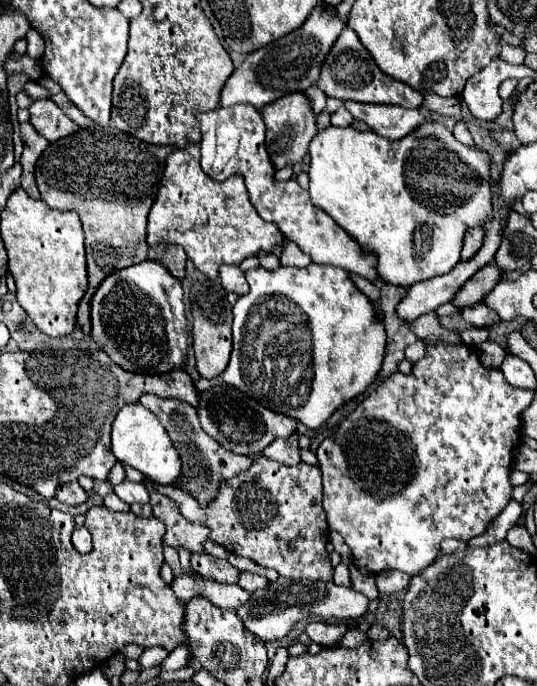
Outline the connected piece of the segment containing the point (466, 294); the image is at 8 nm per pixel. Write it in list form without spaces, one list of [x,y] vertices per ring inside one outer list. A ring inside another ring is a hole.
[[[487,264],[485,268],[481,268],[473,278],[469,278],[463,284],[463,288],[457,292],[457,296],[453,298],[451,304],[459,310],[469,308],[469,306],[481,302],[499,280],[501,280],[501,270],[493,268],[493,264]]]

